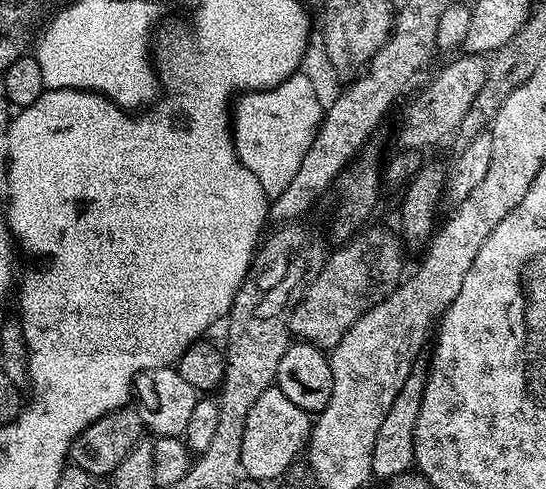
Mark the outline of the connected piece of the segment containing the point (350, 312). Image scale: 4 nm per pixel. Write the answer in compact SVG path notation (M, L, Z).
M365 227L360 230L342 249L337 249L328 254L325 265L319 271L319 275L310 283L309 289L304 297L298 301L293 313L289 316L289 331L294 338L311 341L320 349L331 351L343 339L343 335L359 319L361 313L365 313L371 307L375 307L389 293L397 288L402 280L401 253L403 245L398 234L389 229L369 229Z

